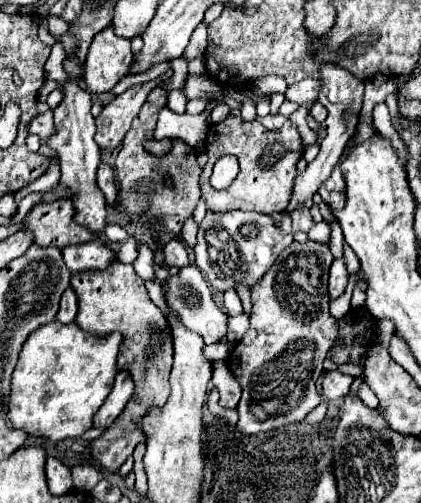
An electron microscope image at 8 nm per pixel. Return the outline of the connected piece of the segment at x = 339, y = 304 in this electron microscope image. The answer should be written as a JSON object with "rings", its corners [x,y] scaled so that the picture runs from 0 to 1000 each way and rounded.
{"rings":[[[829,547],[829,561],[819,581],[800,594],[784,598],[781,612],[793,632],[810,634],[831,618],[831,598],[843,569],[843,551]]]}

